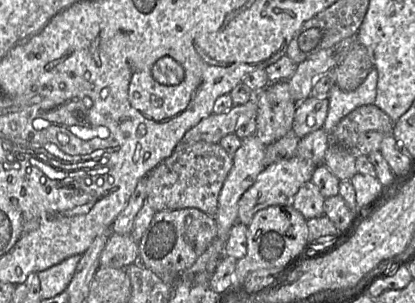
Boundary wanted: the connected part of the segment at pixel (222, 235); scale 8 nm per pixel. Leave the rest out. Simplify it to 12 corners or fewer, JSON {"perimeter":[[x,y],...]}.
{"perimeter":[[241,140],[214,217],[226,241],[241,196],[265,169],[267,146]]}

